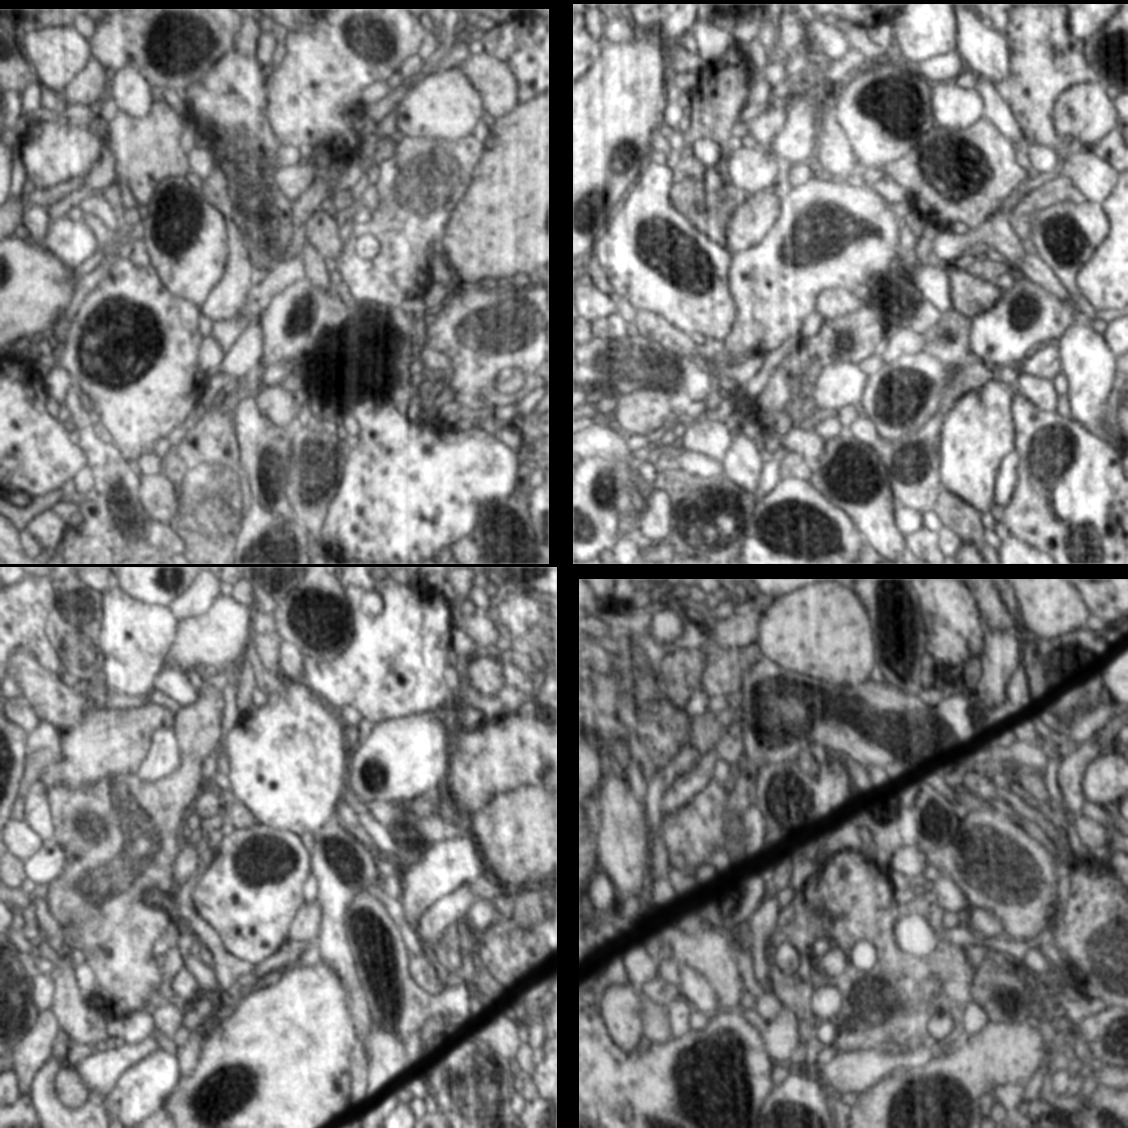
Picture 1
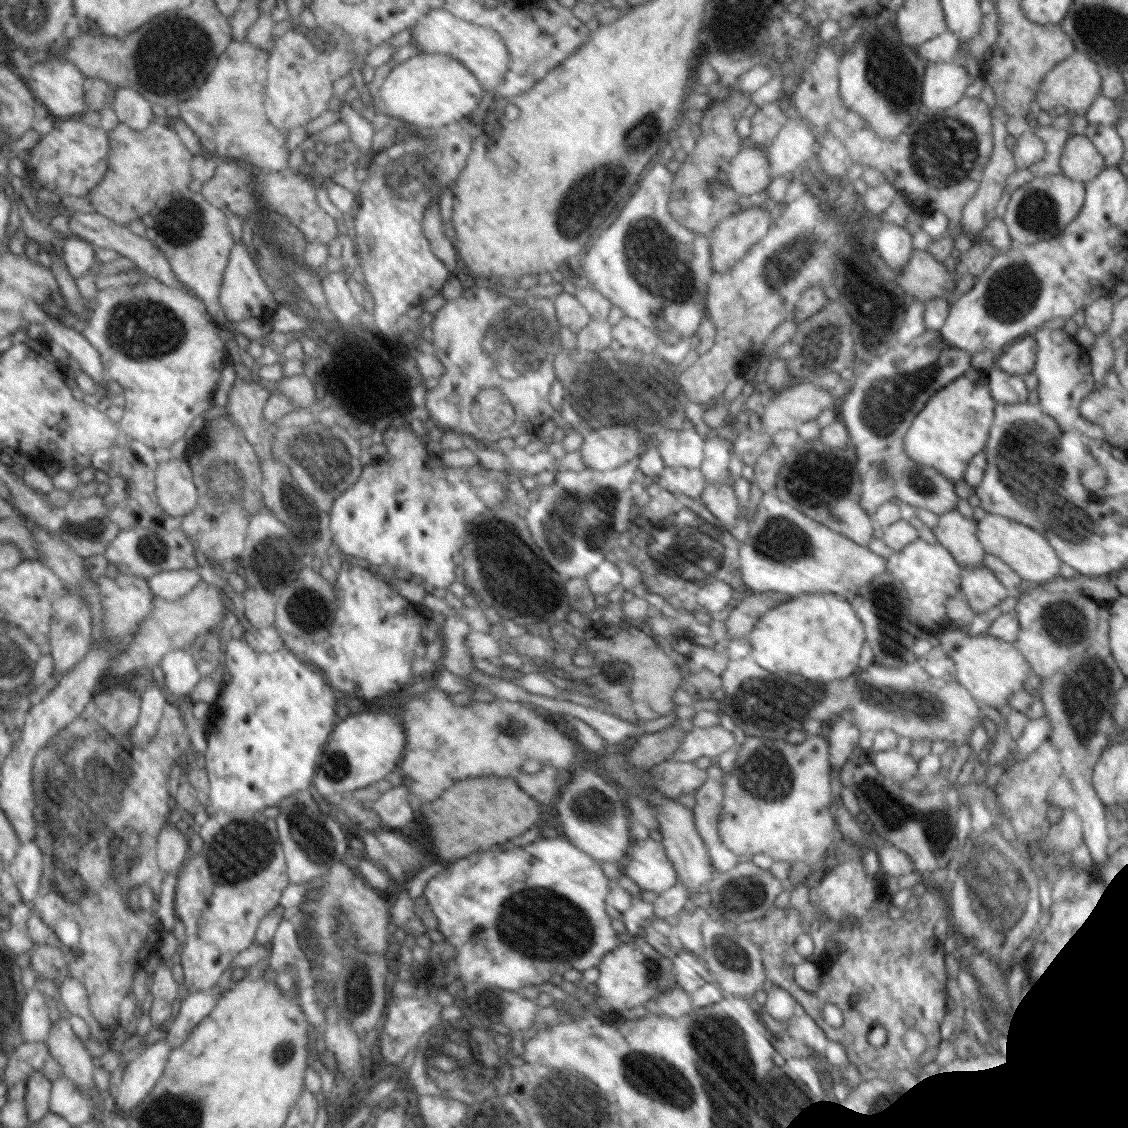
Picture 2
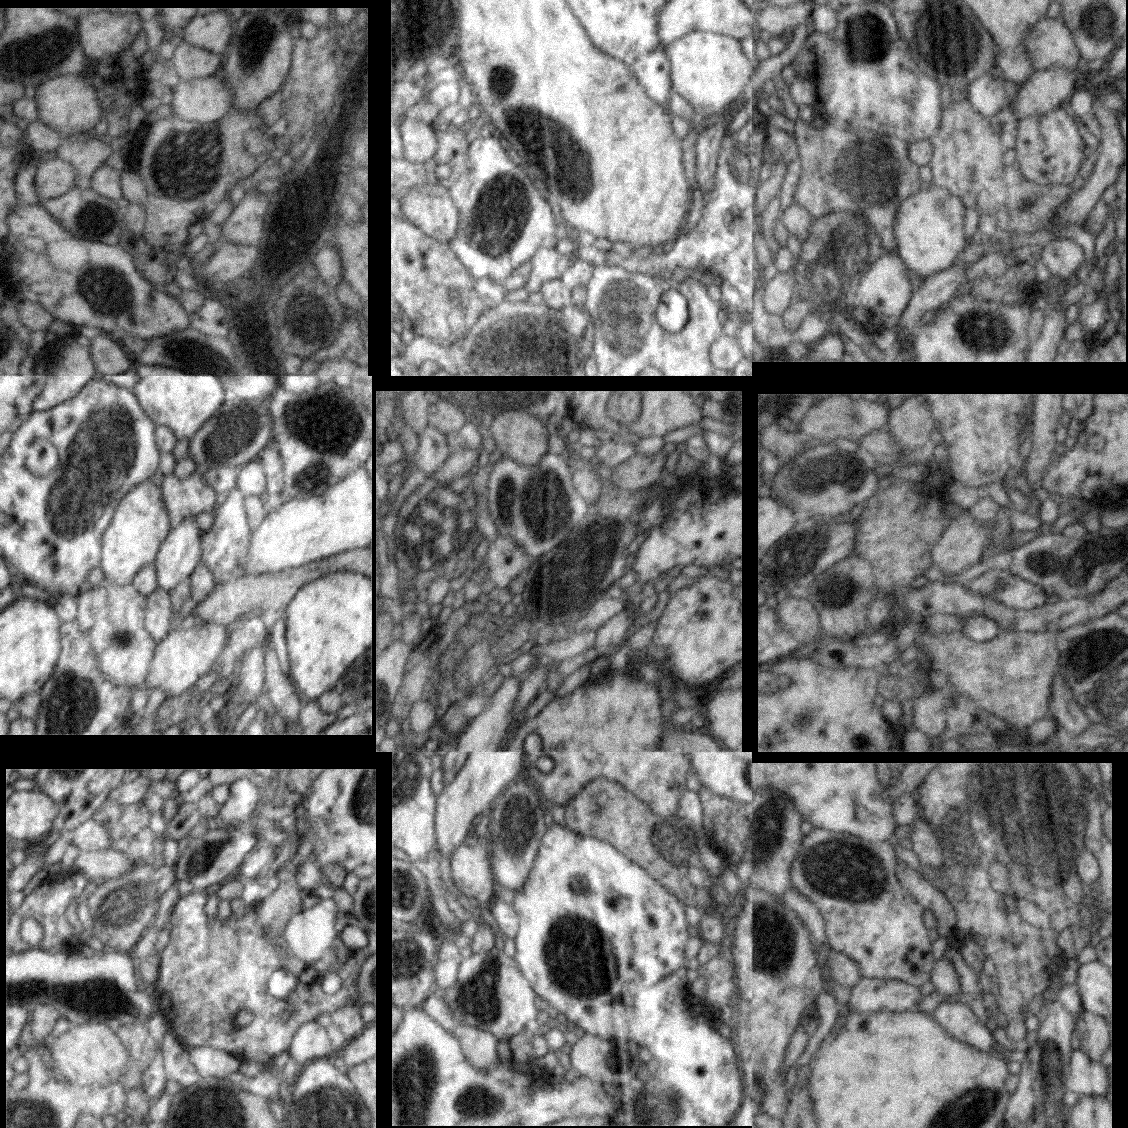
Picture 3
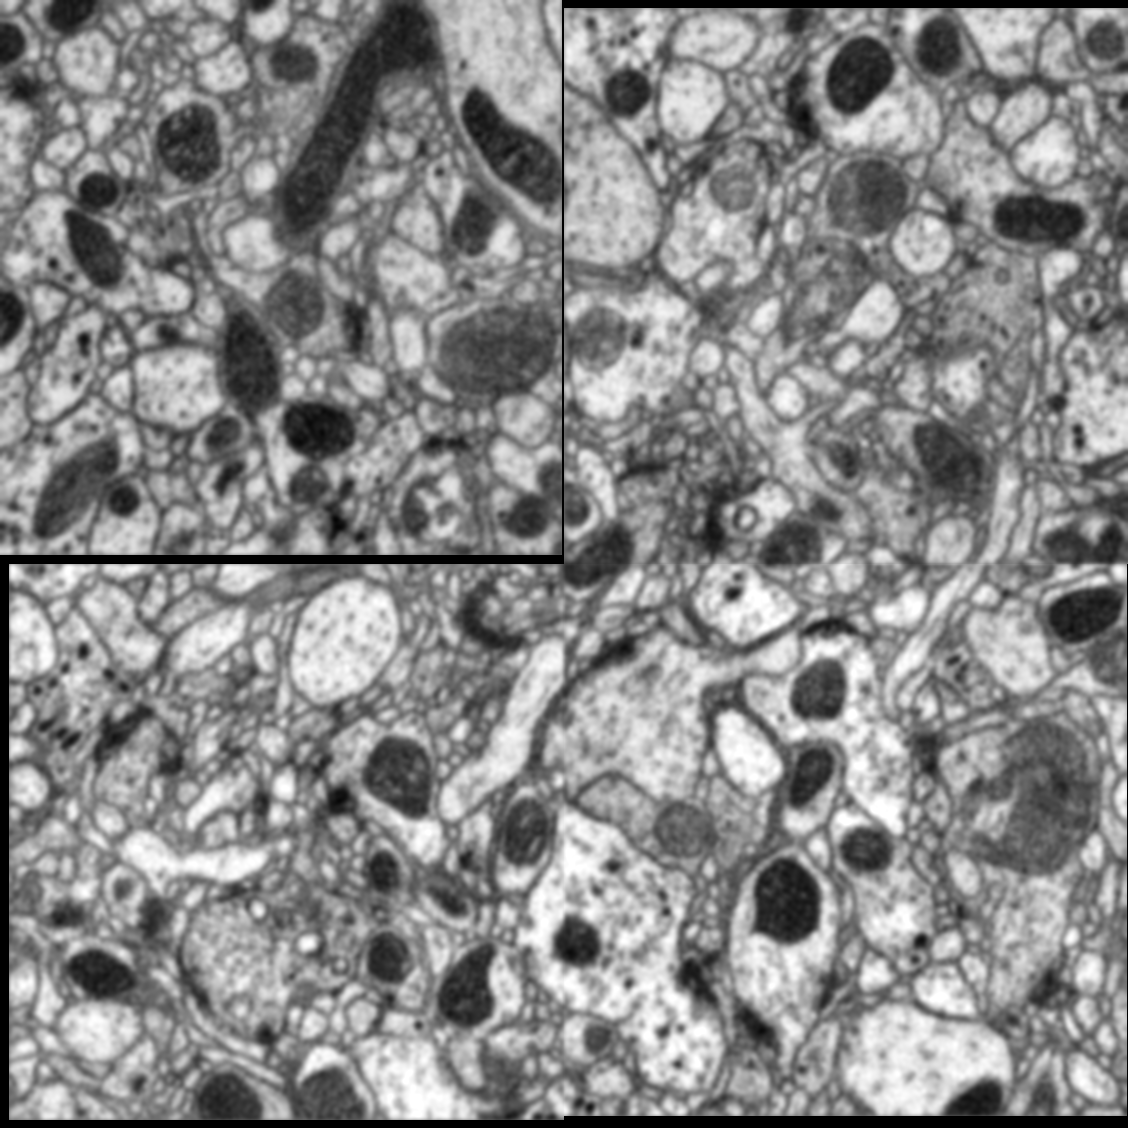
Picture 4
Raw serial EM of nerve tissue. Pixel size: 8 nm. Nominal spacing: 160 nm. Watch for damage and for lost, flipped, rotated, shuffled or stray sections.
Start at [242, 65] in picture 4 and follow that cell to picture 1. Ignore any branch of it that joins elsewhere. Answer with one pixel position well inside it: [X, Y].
[956, 107]

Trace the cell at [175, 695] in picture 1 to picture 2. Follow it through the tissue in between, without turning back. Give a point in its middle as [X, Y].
[180, 674]

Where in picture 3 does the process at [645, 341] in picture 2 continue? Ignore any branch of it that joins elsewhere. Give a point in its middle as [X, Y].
[546, 262]

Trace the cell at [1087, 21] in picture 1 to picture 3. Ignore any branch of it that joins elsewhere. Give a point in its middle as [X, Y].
[103, 34]

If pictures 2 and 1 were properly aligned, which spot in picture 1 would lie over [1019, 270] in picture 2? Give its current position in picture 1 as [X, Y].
[1038, 280]

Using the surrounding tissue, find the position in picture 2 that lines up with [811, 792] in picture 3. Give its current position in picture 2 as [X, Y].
[257, 776]

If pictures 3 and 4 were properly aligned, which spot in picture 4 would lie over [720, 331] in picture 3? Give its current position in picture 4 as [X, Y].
[700, 338]

